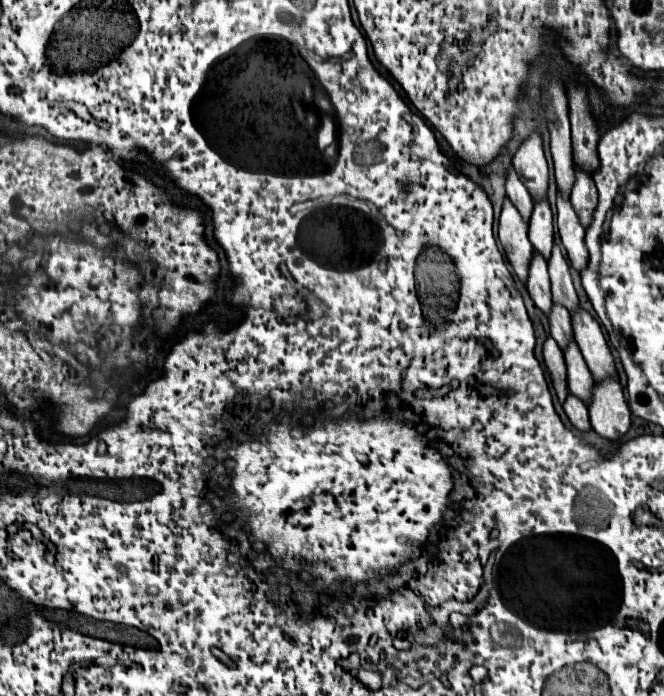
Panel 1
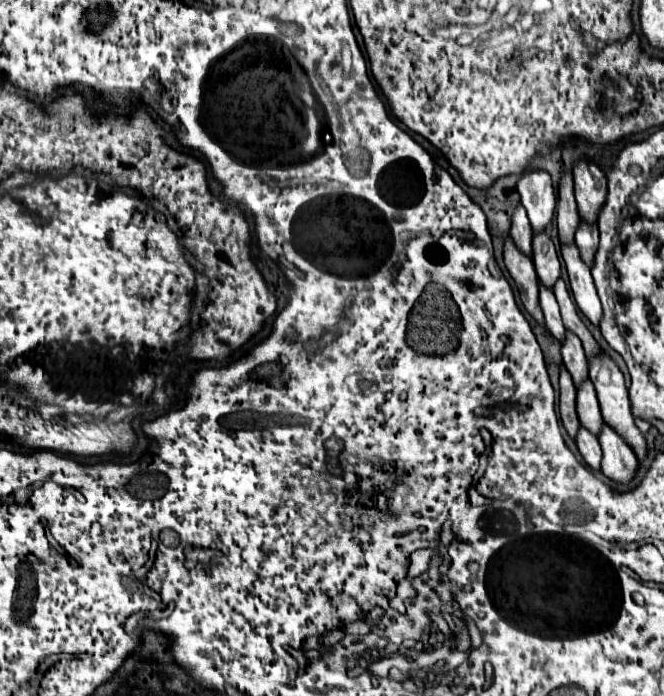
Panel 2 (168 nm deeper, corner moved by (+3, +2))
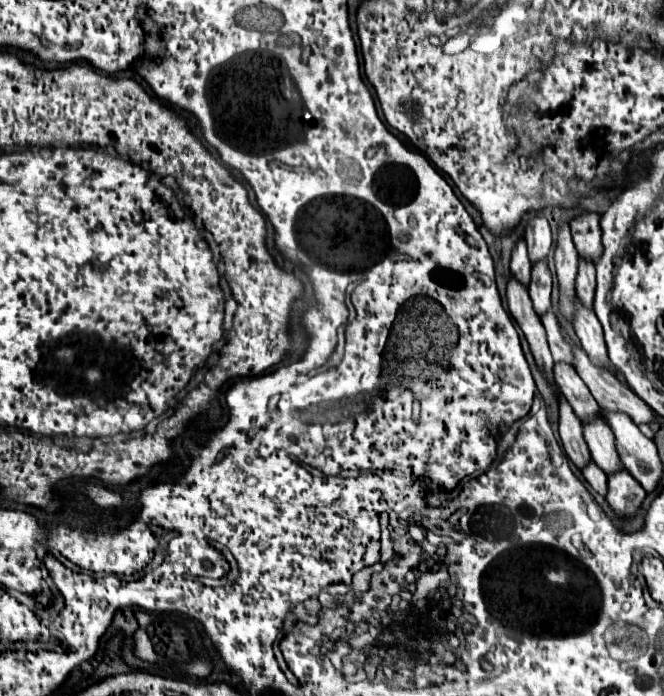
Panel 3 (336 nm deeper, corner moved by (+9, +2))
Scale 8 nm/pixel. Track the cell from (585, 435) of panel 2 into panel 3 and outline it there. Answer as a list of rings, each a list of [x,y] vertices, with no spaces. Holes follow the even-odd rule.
[[[592,462],[592,464],[588,464],[584,470],[582,470],[582,474],[584,474],[584,478],[588,480],[588,484],[600,494],[600,496],[606,496],[606,492],[608,492],[608,478],[606,478],[606,474],[602,472],[602,470],[598,470],[598,466]]]

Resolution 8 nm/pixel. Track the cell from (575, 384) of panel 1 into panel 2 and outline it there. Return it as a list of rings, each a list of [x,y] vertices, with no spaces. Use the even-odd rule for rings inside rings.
[[[584,380],[576,390],[576,410],[578,410],[580,424],[588,426],[588,430],[592,430],[596,434],[596,430],[600,430],[602,414],[600,414],[594,384],[590,380]]]

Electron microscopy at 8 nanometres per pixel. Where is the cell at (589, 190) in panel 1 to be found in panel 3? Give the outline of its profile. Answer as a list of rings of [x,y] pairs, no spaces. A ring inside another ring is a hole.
[[[580,260],[578,268],[578,278],[576,278],[576,296],[582,298],[582,304],[592,310],[592,300],[594,300],[594,288],[596,288],[596,274],[594,266],[586,260]]]

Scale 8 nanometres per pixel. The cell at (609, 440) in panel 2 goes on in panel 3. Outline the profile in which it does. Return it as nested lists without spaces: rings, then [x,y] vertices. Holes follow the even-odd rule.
[[[618,472],[608,478],[608,504],[610,508],[624,520],[630,520],[638,514],[642,502],[646,498],[646,492],[642,486],[626,472]]]

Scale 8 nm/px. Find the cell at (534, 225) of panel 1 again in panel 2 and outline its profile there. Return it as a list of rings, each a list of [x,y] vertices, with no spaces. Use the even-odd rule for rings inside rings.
[[[546,232],[534,234],[532,260],[534,260],[536,274],[542,280],[542,284],[552,288],[552,282],[556,282],[556,278],[560,278],[560,262],[556,256],[554,242],[550,240],[550,236]]]

